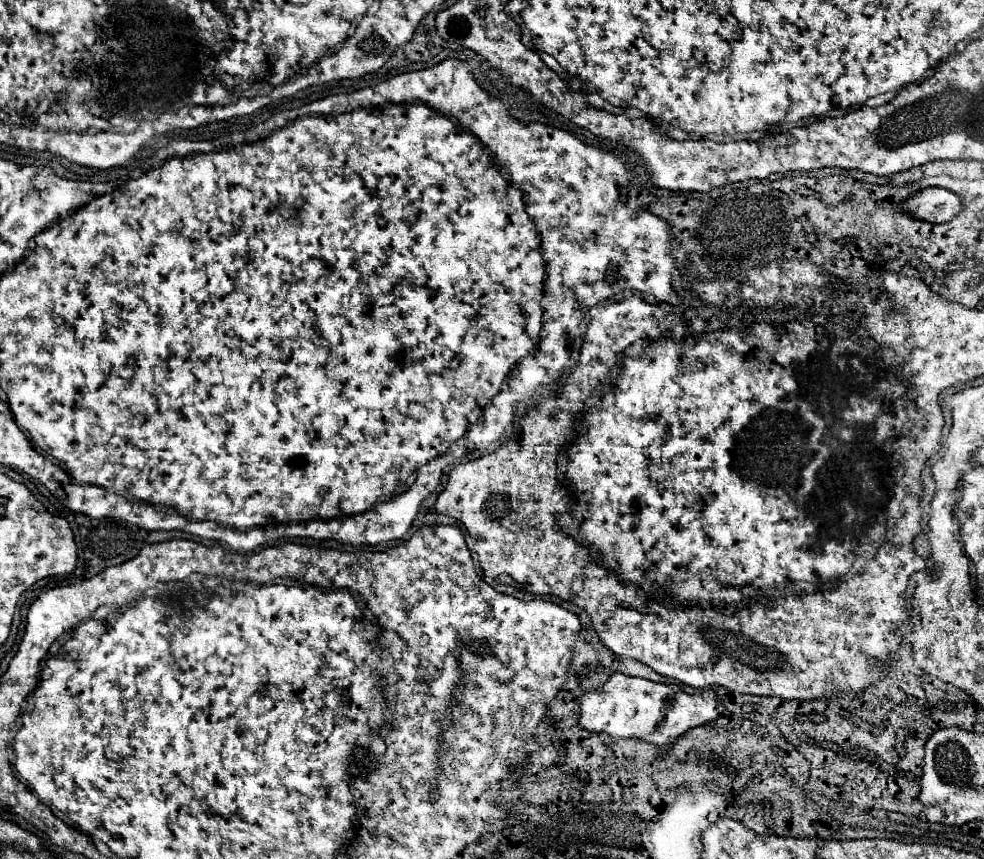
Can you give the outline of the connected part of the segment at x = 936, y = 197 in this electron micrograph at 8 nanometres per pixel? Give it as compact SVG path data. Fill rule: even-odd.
M927 187L913 193L903 203L903 211L911 217L927 223L945 223L961 213L961 199L941 187Z

